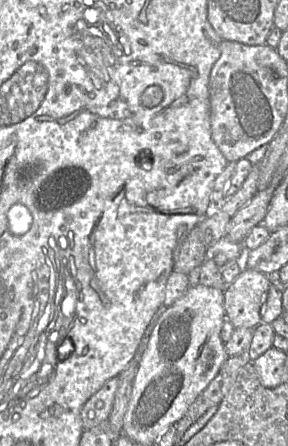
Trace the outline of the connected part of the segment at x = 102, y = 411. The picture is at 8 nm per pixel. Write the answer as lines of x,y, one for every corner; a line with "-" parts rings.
112,377
85,402
81,410
84,430
92,429
109,419
118,386
119,378

